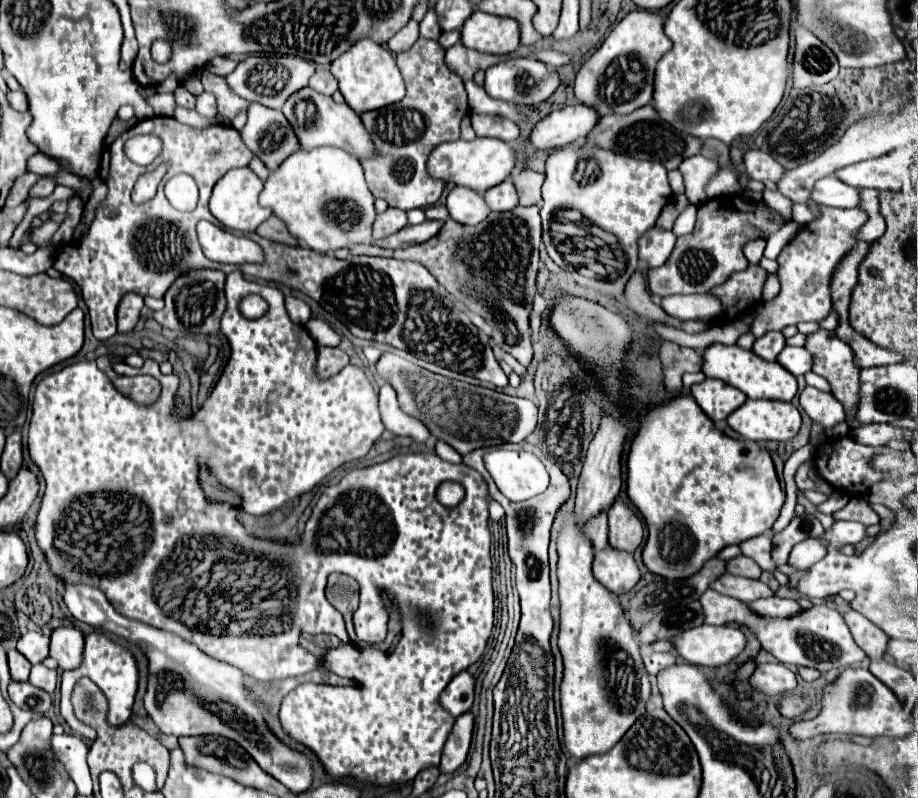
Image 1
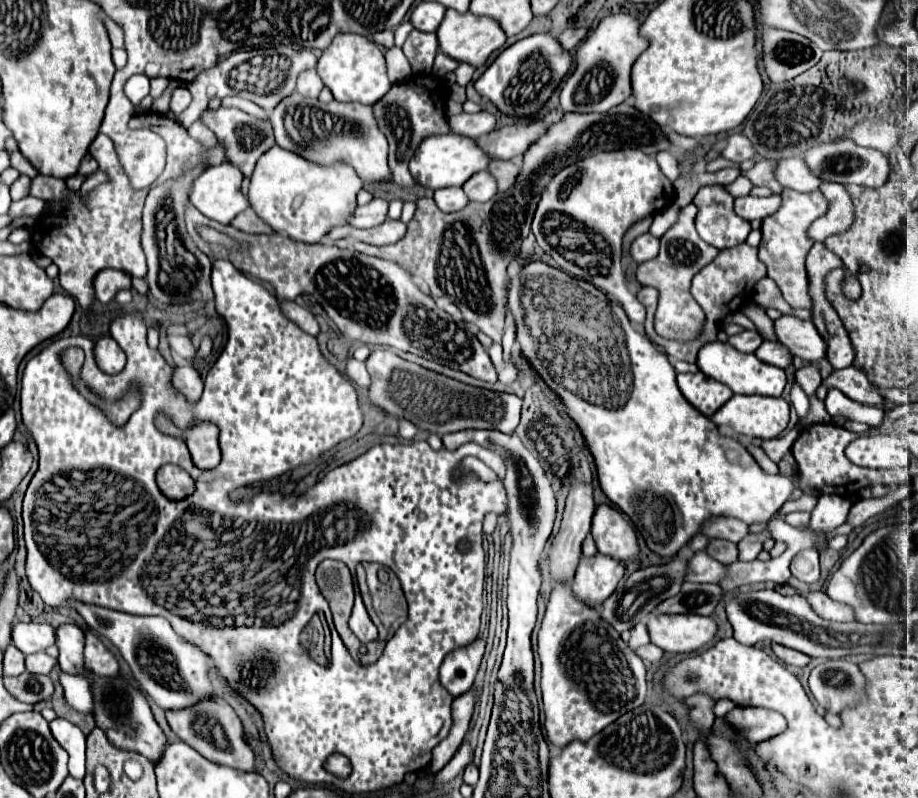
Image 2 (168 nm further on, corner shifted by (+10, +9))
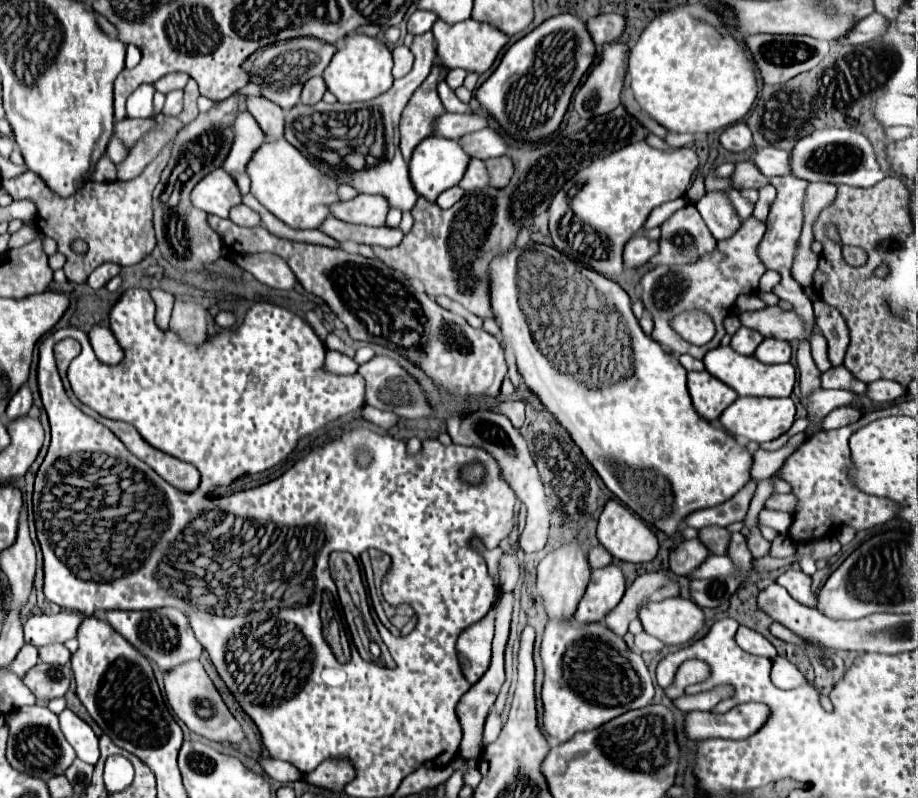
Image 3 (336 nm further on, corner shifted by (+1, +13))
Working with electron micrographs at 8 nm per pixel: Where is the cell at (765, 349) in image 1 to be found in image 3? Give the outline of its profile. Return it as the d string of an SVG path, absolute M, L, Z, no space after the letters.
M741 326L741 328L737 330L737 334L733 334L731 348L733 348L733 350L737 350L737 352L741 352L741 354L751 356L751 354L757 350L759 342L763 342L763 336L761 336L759 332L755 332L755 330L751 330L751 328Z

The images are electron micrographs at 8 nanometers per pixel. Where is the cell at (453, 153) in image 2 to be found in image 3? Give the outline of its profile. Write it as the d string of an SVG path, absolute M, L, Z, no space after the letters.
M429 136L415 148L409 160L409 178L411 178L411 184L415 186L415 192L433 202L443 190L457 186L461 182L469 162L471 162L471 156L463 152L457 140L447 140L443 136Z

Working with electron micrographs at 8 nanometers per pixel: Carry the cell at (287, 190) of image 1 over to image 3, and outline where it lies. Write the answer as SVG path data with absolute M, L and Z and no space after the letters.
M285 138L265 142L251 158L247 166L251 178L251 192L255 198L281 222L299 230L315 230L319 222L331 216L329 206L339 202L339 182L323 176L299 150L295 150Z

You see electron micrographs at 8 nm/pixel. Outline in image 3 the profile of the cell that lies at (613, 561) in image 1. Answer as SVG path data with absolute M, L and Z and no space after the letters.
M617 564L591 570L587 592L581 598L575 620L577 622L601 622L609 610L613 610L625 594L625 576Z

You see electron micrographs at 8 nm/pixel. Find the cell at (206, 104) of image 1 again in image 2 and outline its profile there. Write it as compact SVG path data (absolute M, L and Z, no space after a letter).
M180 86L180 88L174 88L174 90L172 90L170 110L172 110L174 114L184 112L184 110L188 108L188 104L190 104L190 102L192 102L192 96L190 96L190 92L188 92L184 86Z

